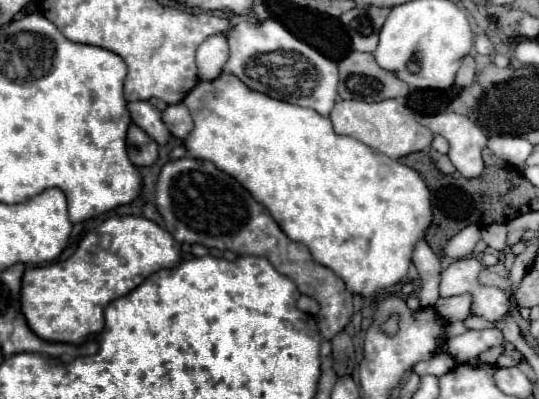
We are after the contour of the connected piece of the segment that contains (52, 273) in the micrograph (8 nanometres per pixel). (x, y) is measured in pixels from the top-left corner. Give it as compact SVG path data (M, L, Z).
M142 216L108 218L82 238L68 260L24 272L20 308L28 328L44 342L78 346L104 328L104 308L112 300L138 288L150 274L180 262L180 244L156 222Z

